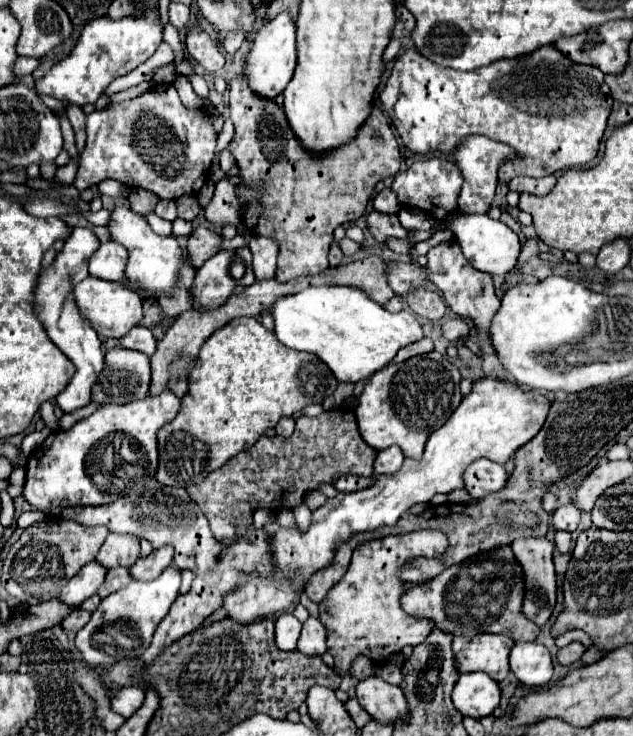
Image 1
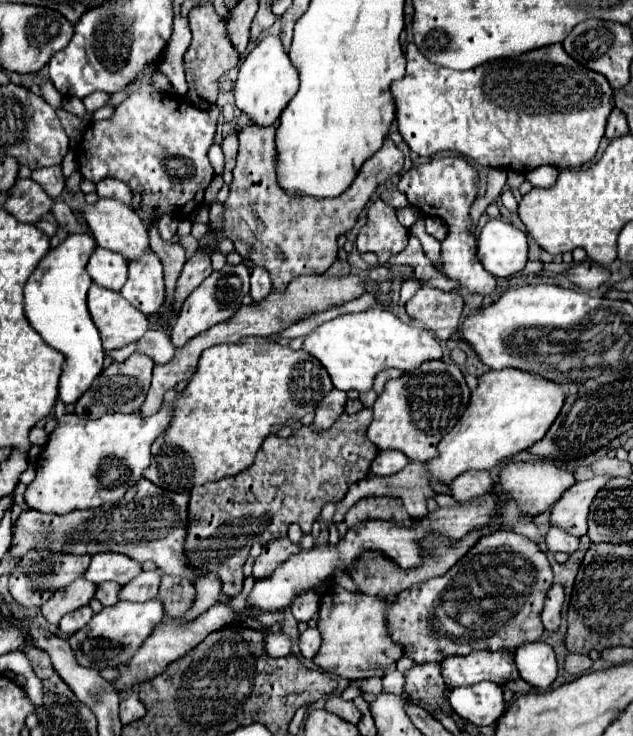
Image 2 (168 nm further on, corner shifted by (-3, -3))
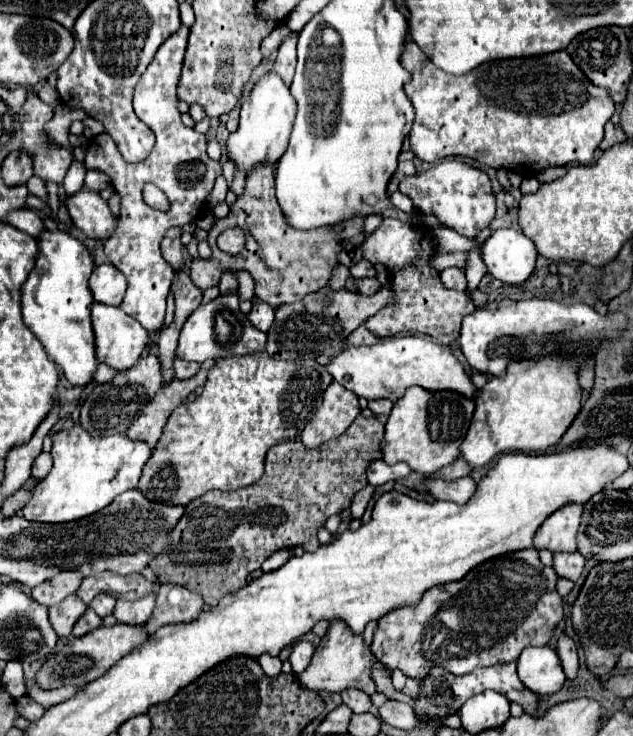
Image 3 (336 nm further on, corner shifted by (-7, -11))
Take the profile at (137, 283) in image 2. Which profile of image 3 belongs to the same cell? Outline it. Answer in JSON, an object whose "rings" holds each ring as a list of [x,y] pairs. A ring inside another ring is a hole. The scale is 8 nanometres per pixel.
{"rings":[[[181,26],[161,48],[157,50],[153,62],[147,66],[133,94],[133,108],[139,120],[143,120],[155,134],[157,142],[147,160],[129,164],[119,154],[113,138],[109,134],[99,134],[89,144],[85,154],[85,168],[105,172],[111,178],[113,188],[121,196],[121,232],[113,236],[113,240],[105,242],[105,254],[109,262],[119,268],[127,278],[127,294],[121,302],[121,310],[133,316],[143,328],[149,332],[159,332],[163,328],[165,318],[165,298],[169,294],[169,286],[173,280],[173,268],[161,256],[161,240],[169,228],[183,226],[195,220],[195,204],[197,204],[197,220],[207,212],[205,198],[213,190],[215,178],[221,176],[221,164],[207,156],[207,138],[193,128],[187,128],[181,122],[181,114],[177,110],[177,86],[183,66],[183,56],[187,48],[189,28]],[[155,184],[165,192],[169,200],[169,210],[161,212],[145,204],[143,186]]]}

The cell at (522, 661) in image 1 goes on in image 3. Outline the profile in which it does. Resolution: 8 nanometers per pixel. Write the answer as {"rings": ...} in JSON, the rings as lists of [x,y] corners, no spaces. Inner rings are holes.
{"rings":[[[549,646],[525,648],[517,660],[517,672],[521,682],[539,696],[559,692],[565,682],[559,656]]]}

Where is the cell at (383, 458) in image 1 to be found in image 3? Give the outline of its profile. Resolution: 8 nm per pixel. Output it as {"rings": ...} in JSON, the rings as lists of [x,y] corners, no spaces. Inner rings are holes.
{"rings":[[[375,460],[369,468],[367,468],[367,480],[371,486],[381,486],[389,480],[399,480],[399,478],[405,478],[411,474],[411,468],[403,462],[399,464],[385,464],[383,460]]]}

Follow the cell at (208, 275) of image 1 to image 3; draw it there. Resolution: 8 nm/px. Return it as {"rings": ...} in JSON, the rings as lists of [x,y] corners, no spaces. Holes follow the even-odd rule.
{"rings":[[[225,292],[219,294],[215,300],[201,304],[185,322],[181,336],[179,336],[179,346],[177,346],[177,356],[183,360],[193,360],[193,362],[203,362],[207,358],[227,358],[227,356],[241,356],[241,354],[253,354],[261,352],[267,346],[267,334],[259,332],[253,328],[253,324],[247,320],[247,314],[241,312],[239,308],[239,292]]]}

